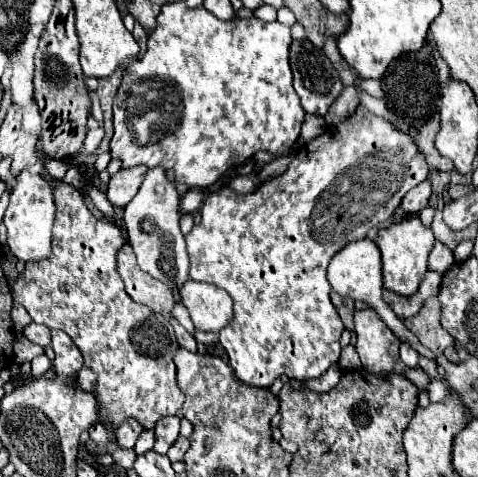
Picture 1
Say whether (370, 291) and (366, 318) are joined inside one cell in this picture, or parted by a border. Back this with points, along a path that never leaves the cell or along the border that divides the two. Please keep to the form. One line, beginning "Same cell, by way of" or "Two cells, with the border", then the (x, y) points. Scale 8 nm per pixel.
Two cells, with the border (368, 308), (374, 309), (381, 316), (381, 319), (386, 321), (387, 327), (390, 327), (391, 331), (402, 339), (402, 342)

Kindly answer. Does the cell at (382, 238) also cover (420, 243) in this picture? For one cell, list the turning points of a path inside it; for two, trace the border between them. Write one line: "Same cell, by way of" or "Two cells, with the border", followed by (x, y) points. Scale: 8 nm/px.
Same cell, by way of (399, 245)

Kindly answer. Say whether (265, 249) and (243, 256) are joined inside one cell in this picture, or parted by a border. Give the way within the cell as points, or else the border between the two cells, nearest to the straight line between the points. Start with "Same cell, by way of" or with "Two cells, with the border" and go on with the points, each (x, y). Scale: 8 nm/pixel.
Same cell, by way of (253, 247)

